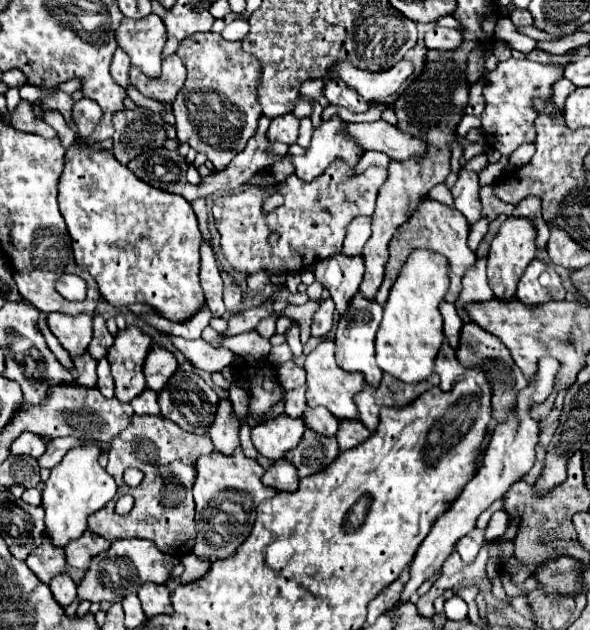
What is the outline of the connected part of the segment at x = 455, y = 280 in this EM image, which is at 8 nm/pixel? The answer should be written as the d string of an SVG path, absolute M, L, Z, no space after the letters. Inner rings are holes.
M424 200L420 204L420 208L416 210L416 214L404 224L400 226L400 230L412 230L412 252L418 248L424 250L432 250L438 254L444 254L448 260L448 278L450 278L450 288L444 296L446 302L456 302L460 290L462 290L462 274L476 262L476 254L468 248L466 240L470 234L470 226L468 220L464 218L464 214L460 214L456 208L446 208L440 202L432 202L432 200Z

